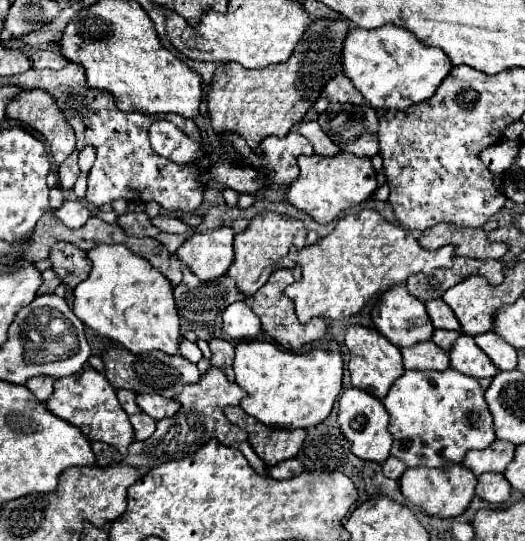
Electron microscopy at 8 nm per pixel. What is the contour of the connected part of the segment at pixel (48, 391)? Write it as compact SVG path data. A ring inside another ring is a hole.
M32 377L26 381L26 387L36 395L38 401L46 401L50 395L52 395L52 385L54 385L54 379L52 377Z

